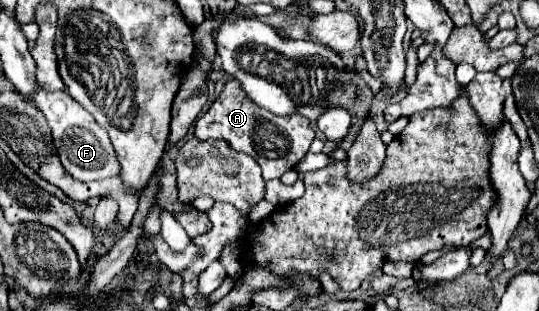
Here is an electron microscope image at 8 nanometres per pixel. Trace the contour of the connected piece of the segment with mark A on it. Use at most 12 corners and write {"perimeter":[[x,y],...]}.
{"perimeter":[[237,79],[195,121],[279,179],[309,151],[303,115],[255,105]]}

